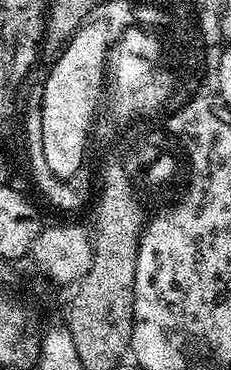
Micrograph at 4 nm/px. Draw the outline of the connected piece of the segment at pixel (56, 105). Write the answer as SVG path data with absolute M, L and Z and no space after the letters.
M85 27L71 38L68 49L49 72L43 94L39 97L42 114L43 158L50 174L61 182L74 176L75 162L81 157L82 140L87 134L89 113L97 100L97 87L101 78L101 56L105 53L102 35Z

